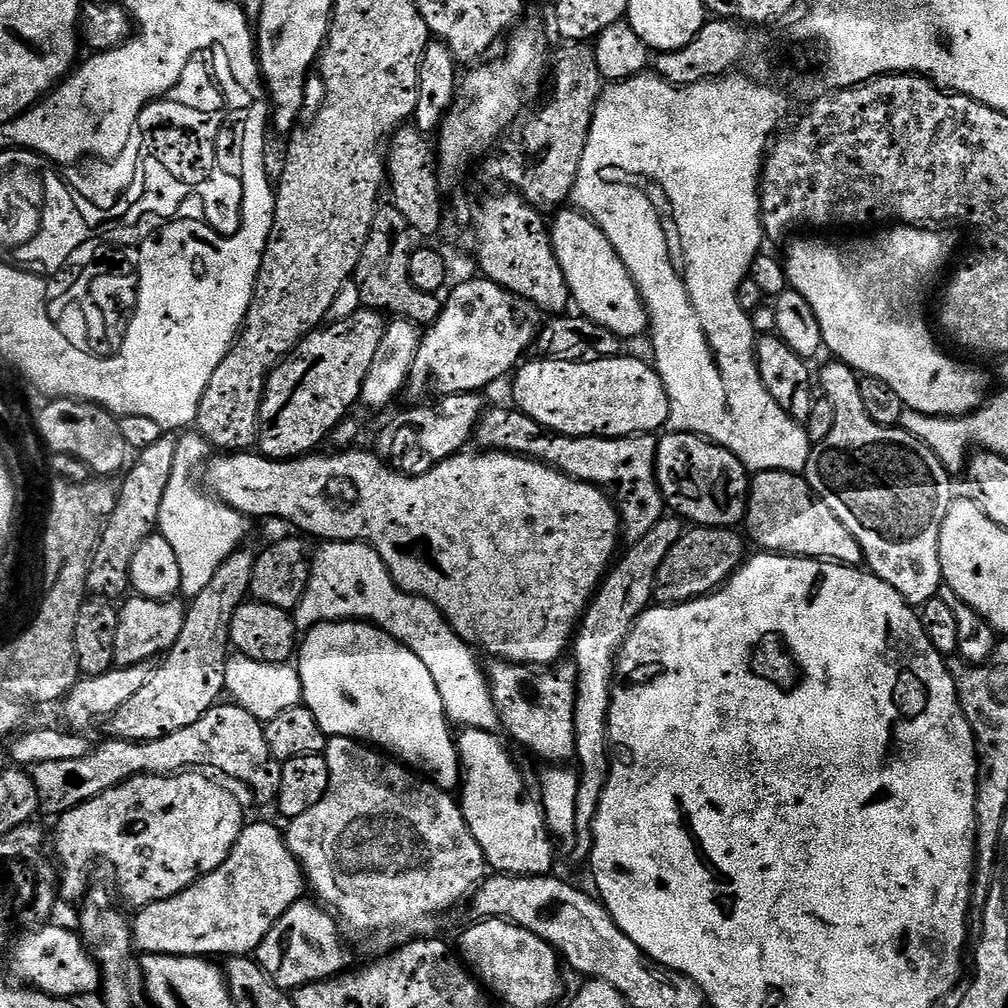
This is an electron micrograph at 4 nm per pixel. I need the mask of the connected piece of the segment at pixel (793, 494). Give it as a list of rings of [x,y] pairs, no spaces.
[[[794,472],[755,473],[748,486],[748,512],[744,515],[743,523],[748,524],[747,539],[751,543],[753,540],[758,546],[757,549],[765,552],[777,556],[802,556],[805,560],[823,560],[849,566],[864,564],[864,551],[862,546],[858,546],[854,534],[850,534],[850,530],[846,530],[846,526],[838,522],[830,506],[817,501],[816,493],[803,475]]]

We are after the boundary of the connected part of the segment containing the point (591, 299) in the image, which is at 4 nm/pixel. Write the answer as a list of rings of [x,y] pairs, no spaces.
[[[568,210],[557,211],[555,213],[555,216],[557,215],[556,221],[551,221],[550,224],[552,249],[556,255],[558,266],[568,283],[571,299],[574,301],[575,307],[576,304],[580,307],[577,308],[579,315],[585,316],[587,320],[594,321],[598,326],[602,326],[614,334],[618,334],[621,341],[624,342],[634,339],[635,336],[642,335],[643,332],[645,335],[650,328],[648,309],[645,308],[644,299],[641,298],[638,286],[634,282],[634,278],[626,270],[622,258],[618,258],[614,246],[610,246],[604,231],[590,217],[585,216],[579,210],[564,211]]]

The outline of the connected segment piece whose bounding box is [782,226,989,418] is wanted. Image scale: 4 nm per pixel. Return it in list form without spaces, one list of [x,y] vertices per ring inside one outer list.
[[[888,226],[883,230],[873,232],[876,232],[873,236],[868,236],[865,240],[852,240],[849,244],[831,244],[828,240],[793,241],[794,244],[788,250],[788,257],[783,257],[782,260],[791,291],[802,294],[802,298],[806,298],[806,302],[810,302],[810,310],[814,310],[814,318],[818,318],[818,326],[822,330],[823,347],[827,351],[829,348],[836,355],[833,357],[839,363],[849,364],[852,371],[861,377],[886,382],[886,386],[890,386],[890,390],[894,390],[894,394],[898,394],[898,398],[902,398],[905,409],[921,412],[927,416],[946,416],[949,418],[959,418],[975,412],[985,403],[986,397],[989,395],[987,378],[968,366],[960,366],[952,357],[946,356],[934,344],[931,334],[928,333],[928,316],[924,313],[924,303],[928,300],[928,291],[935,286],[936,279],[943,274],[944,267],[947,266],[948,259],[952,256],[952,248],[948,245],[947,238],[940,233],[943,231],[929,230],[924,226]]]

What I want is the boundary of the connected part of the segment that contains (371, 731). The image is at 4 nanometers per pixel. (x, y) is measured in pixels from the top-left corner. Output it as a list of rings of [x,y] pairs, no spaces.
[[[362,620],[316,624],[307,629],[299,641],[298,667],[304,691],[303,707],[312,711],[318,726],[322,726],[329,738],[350,736],[369,746],[387,750],[413,769],[421,768],[425,772],[423,775],[443,792],[452,792],[461,787],[462,765],[458,744],[454,732],[452,736],[453,729],[442,706],[442,694],[438,694],[434,678],[430,678],[426,662],[422,662],[422,658],[418,658],[418,654],[411,652],[405,644],[400,644],[375,624]]]

